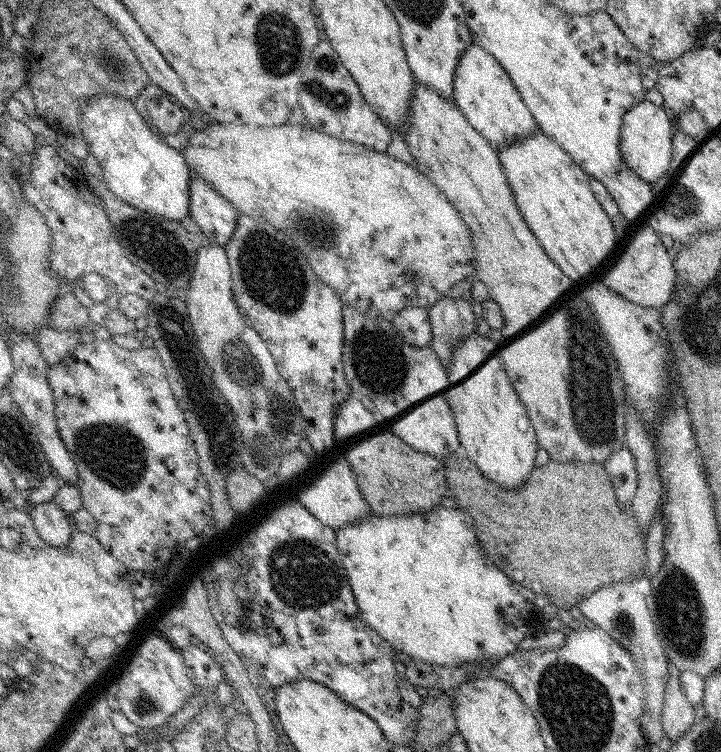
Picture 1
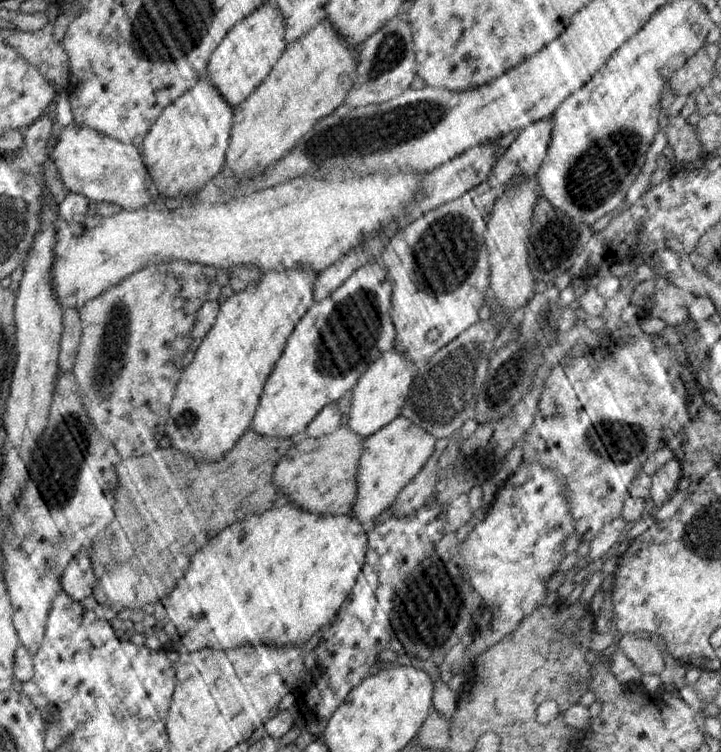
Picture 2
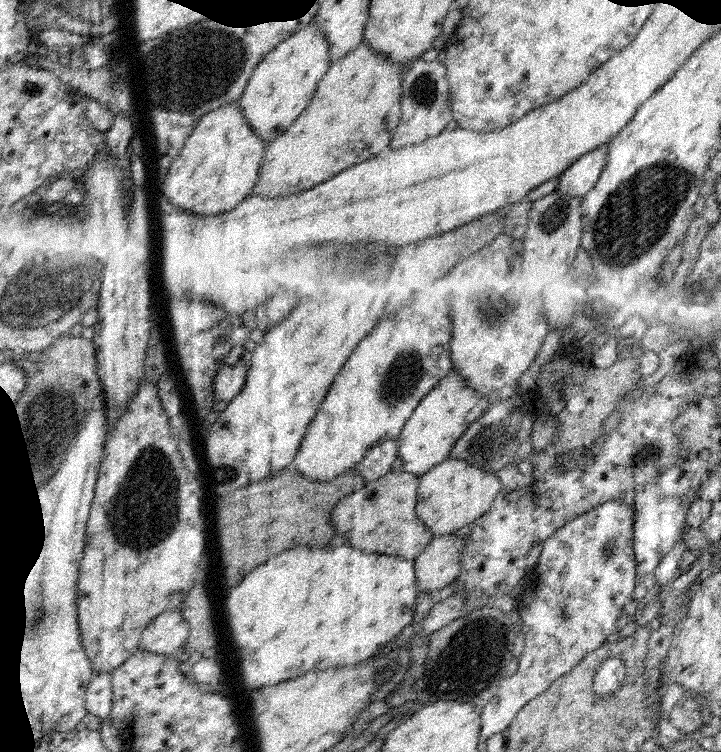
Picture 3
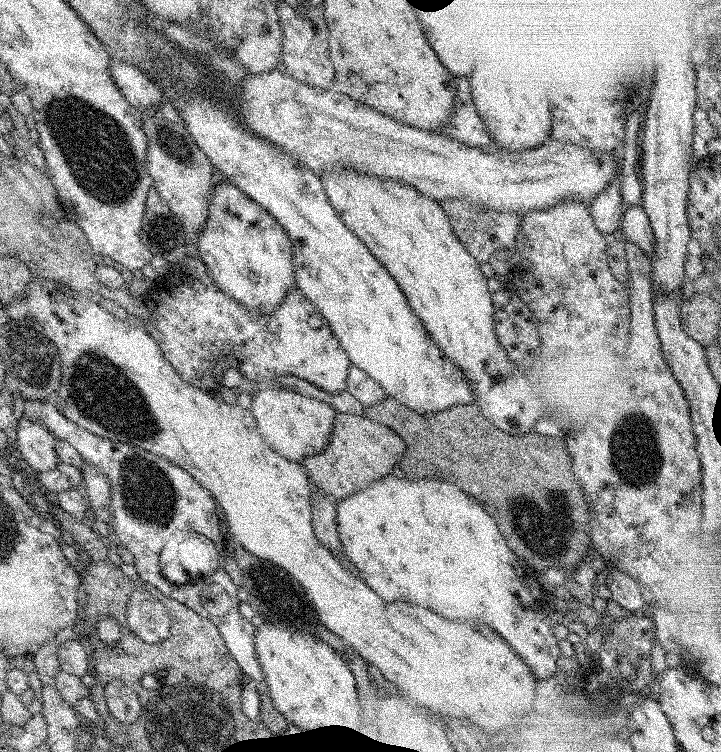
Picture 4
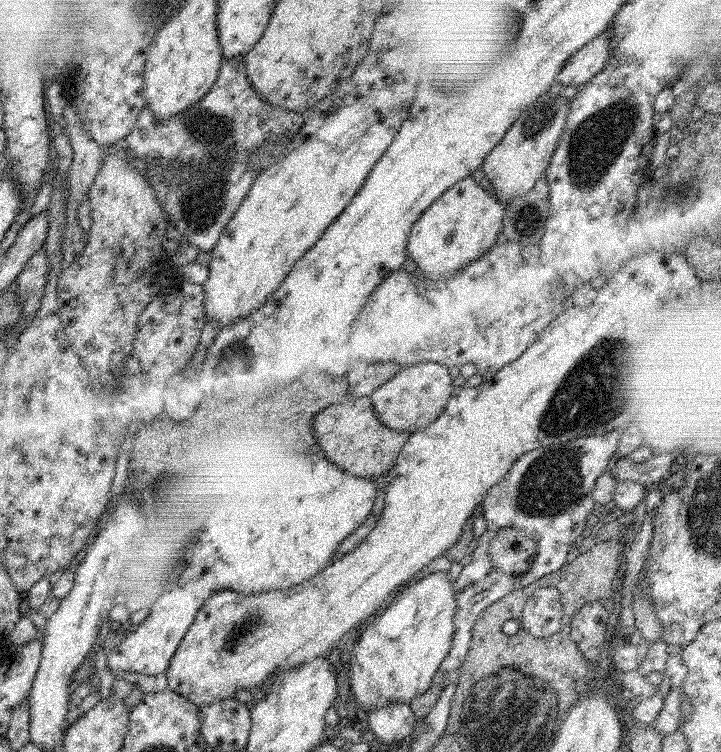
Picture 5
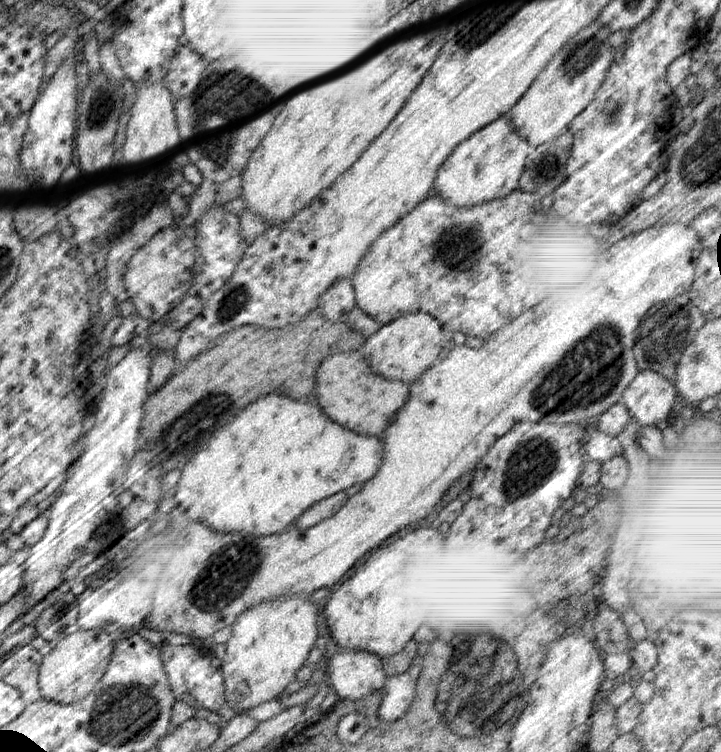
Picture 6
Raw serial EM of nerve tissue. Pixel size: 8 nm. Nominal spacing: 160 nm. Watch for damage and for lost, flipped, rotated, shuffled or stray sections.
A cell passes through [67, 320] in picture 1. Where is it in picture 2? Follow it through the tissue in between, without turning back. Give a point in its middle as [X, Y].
[673, 305]

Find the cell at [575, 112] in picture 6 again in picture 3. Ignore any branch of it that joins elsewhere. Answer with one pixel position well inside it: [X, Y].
[555, 234]

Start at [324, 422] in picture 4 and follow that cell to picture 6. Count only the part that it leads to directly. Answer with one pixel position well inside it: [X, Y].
[402, 351]

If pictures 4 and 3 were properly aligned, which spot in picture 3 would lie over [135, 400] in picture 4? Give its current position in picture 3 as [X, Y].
[623, 459]

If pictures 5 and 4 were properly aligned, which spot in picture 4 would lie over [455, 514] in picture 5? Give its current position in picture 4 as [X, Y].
[245, 524]

